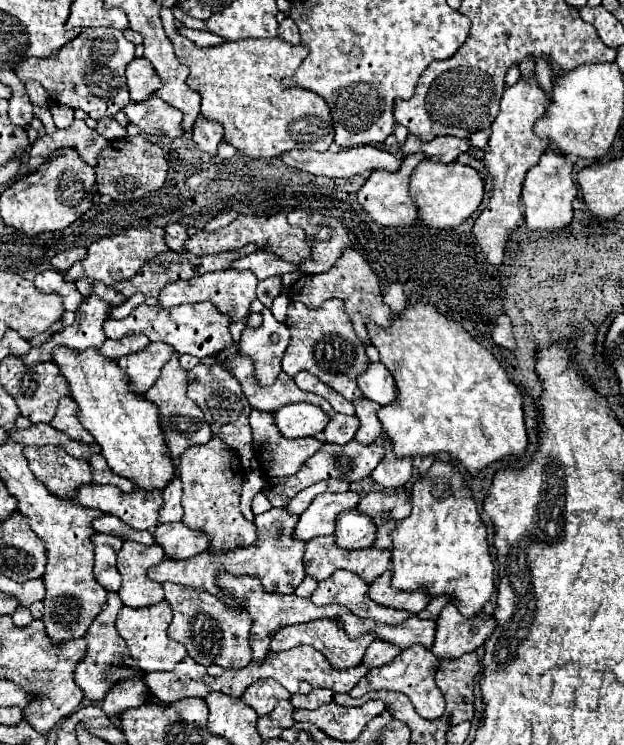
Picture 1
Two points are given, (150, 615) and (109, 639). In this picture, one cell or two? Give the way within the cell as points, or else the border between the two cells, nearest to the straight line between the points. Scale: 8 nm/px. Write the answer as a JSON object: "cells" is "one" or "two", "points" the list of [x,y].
{"cells":"two","points":[[124,605],[119,610],[119,614],[117,614],[115,626],[117,627],[117,632],[126,642],[136,665],[139,665],[140,671],[145,673]]}

